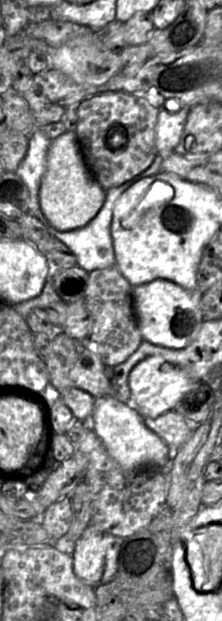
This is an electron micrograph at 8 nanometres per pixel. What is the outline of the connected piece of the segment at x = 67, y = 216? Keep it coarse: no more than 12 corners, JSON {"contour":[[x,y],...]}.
{"contour":[[75,133],[51,142],[40,205],[52,227],[86,226],[105,194]]}

